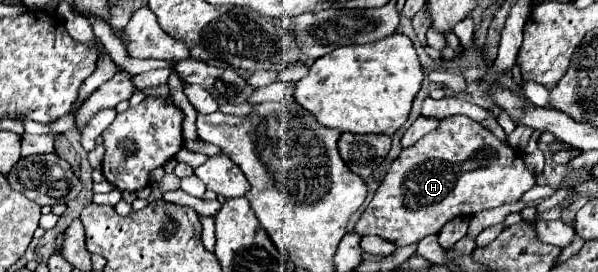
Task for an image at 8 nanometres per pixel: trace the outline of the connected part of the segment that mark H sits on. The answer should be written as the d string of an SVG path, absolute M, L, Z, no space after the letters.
M449 116L439 122L439 128L425 134L413 148L405 148L383 176L373 200L363 210L355 232L359 236L377 234L395 246L417 244L429 234L439 230L455 218L471 218L481 210L491 210L501 204L517 202L527 190L533 188L533 172L527 170L521 154L507 142L501 142L487 128L467 116Z

